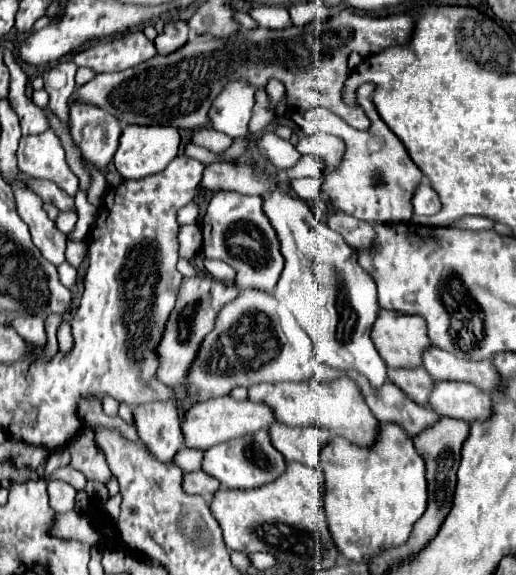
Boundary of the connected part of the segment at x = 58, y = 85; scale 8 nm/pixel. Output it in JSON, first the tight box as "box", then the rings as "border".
{"box":[42,60,78,130],"border":[[[62,60],[60,64],[56,64],[54,68],[50,68],[42,74],[44,90],[50,94],[48,108],[60,118],[60,122],[66,126],[66,130],[70,130],[68,98],[76,90],[76,82],[74,82],[76,70],[78,70],[78,66],[72,60]]]}

